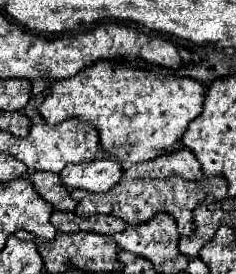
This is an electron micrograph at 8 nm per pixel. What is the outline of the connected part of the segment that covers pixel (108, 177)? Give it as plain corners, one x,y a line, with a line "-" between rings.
95,159
91,163
81,165
67,165
59,173
61,181
69,189
87,189
87,191
109,191
115,187
121,177
123,169
113,159

